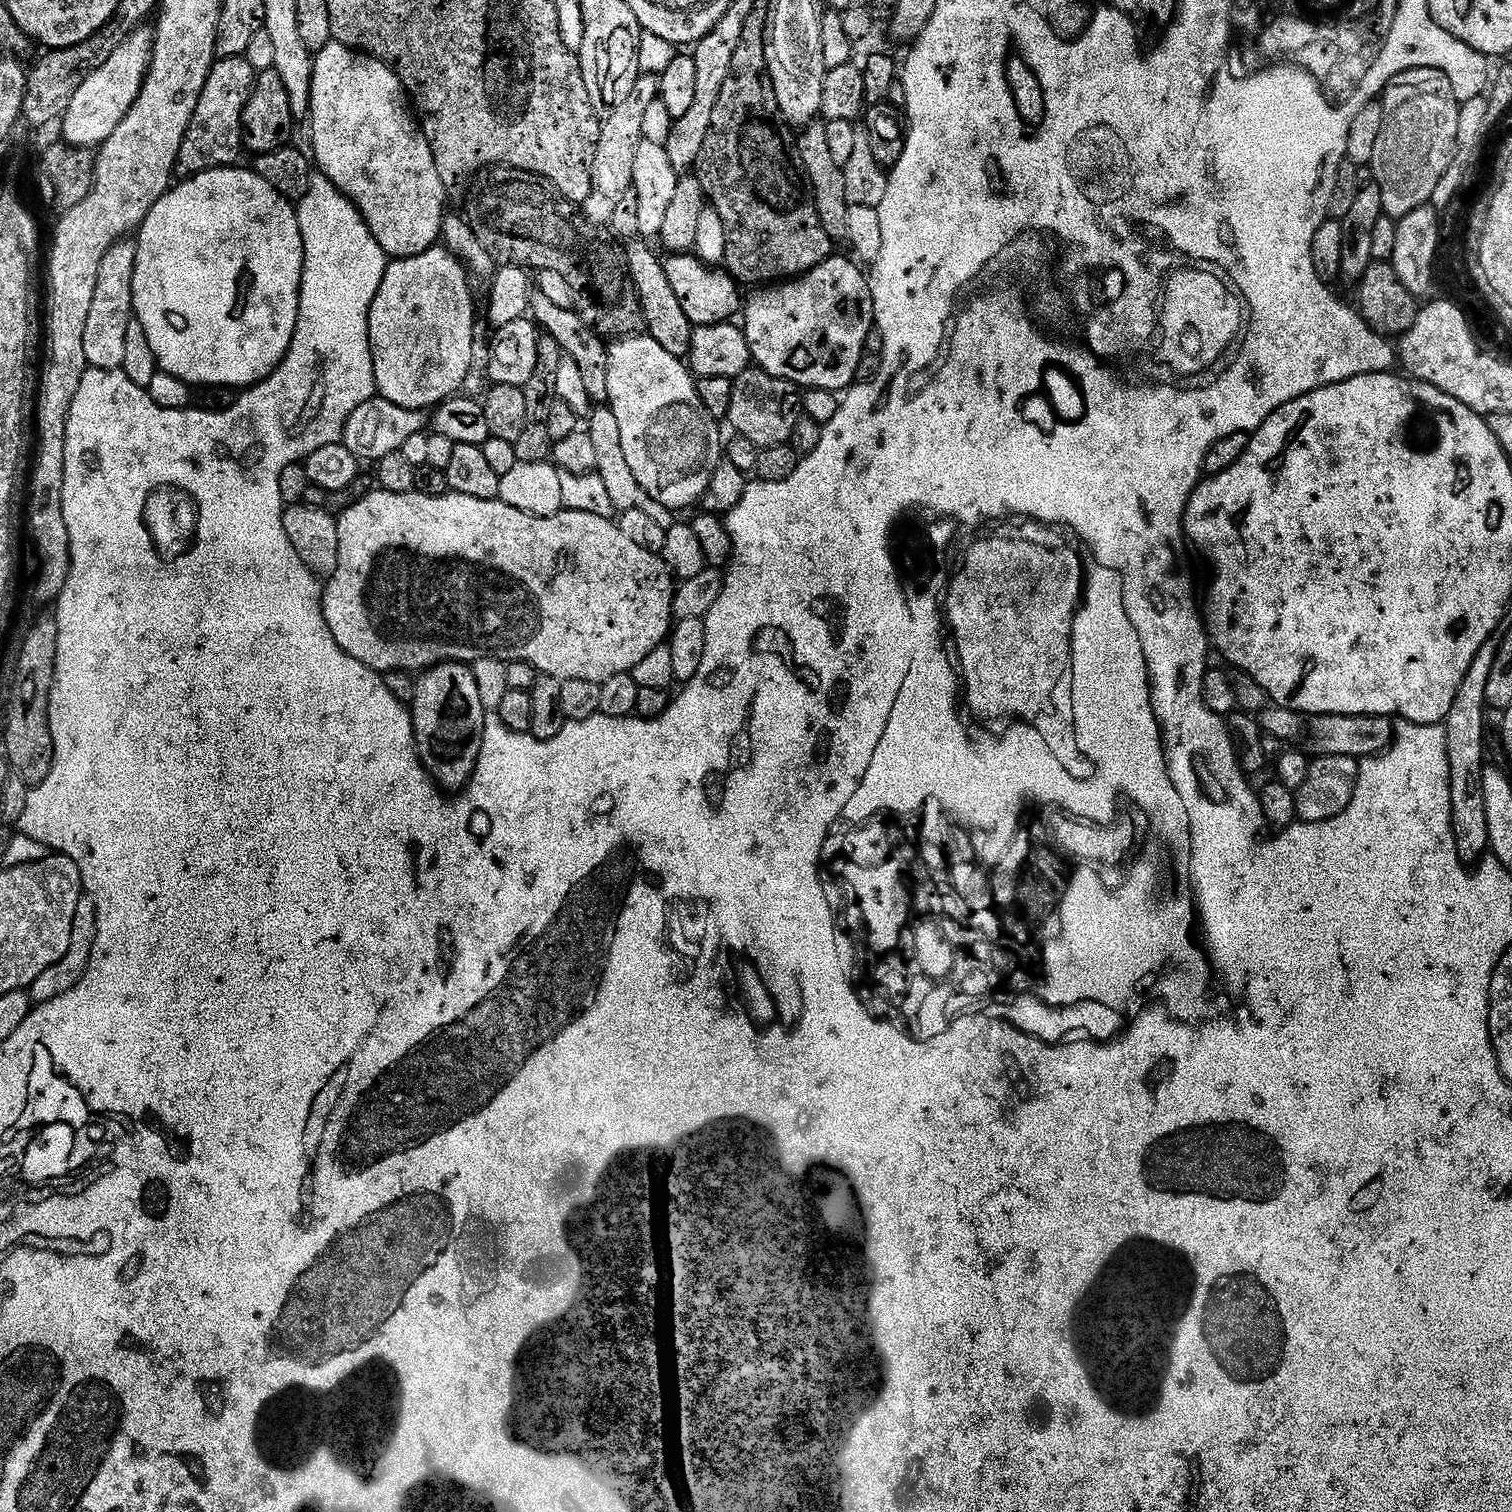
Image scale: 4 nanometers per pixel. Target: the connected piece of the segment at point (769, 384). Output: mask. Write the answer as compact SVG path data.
M760 367L748 368L741 376L732 381L732 397L727 423L732 423L732 432L745 436L763 450L779 444L788 444L794 434L794 426L798 426L802 415L802 389L799 384L783 380Z

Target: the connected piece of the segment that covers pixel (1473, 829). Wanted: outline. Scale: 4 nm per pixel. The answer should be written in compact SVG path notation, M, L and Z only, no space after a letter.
M1488 640L1478 654L1474 654L1474 662L1470 662L1470 670L1462 678L1458 686L1458 694L1454 694L1454 706L1450 706L1450 714L1443 722L1446 738L1446 762L1450 762L1450 818L1452 833L1458 850L1458 858L1466 866L1477 863L1489 851L1490 831L1485 807L1485 791L1482 790L1484 760L1484 735L1488 732L1488 720L1484 712L1488 708L1486 686L1490 683L1490 670L1494 670L1496 655L1500 649L1500 640Z

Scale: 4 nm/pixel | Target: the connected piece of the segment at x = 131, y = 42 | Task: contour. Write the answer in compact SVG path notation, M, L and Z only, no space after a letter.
M141 26L82 86L78 86L78 94L70 102L70 106L64 111L62 125L64 124L63 143L72 145L73 148L95 149L105 144L118 130L118 122L126 118L130 106L138 98L138 94L144 85L144 79L148 73L148 67L152 61L152 38L154 32L151 27Z

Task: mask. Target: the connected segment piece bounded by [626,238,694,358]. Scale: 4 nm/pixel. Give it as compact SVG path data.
M637 238L633 239L626 248L628 273L640 299L644 326L647 335L652 336L654 342L658 342L658 346L662 346L662 350L684 358L687 357L688 349L692 347L694 326L690 322L690 318L686 318L686 310L682 310L682 302L678 302L678 297L675 296L674 290L670 286L670 278L666 278L664 260L656 257L655 250L648 244L651 243Z

